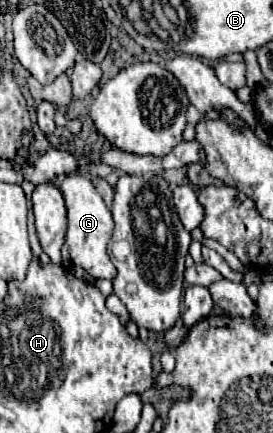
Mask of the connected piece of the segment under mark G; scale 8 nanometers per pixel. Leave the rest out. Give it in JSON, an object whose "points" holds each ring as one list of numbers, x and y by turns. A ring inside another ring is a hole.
{"points":[[79,173,67,175,61,181,59,189,63,193,65,207,67,207,67,239,65,239,65,243,69,245,71,261,77,267,83,267,95,279,113,279,115,267,107,255,107,243,113,233,113,217,103,201,103,197,97,193,95,185]]}

